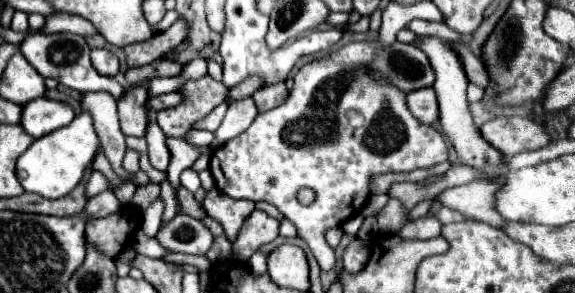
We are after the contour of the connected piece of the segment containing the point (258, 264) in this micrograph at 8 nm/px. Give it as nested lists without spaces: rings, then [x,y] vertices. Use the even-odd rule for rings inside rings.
[[[254,252],[252,258],[248,260],[248,266],[254,274],[264,274],[266,272],[266,254],[264,252]]]

